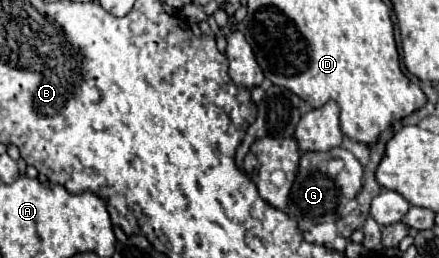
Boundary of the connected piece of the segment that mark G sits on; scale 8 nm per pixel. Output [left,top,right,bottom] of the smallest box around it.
[289,148,363,222]

